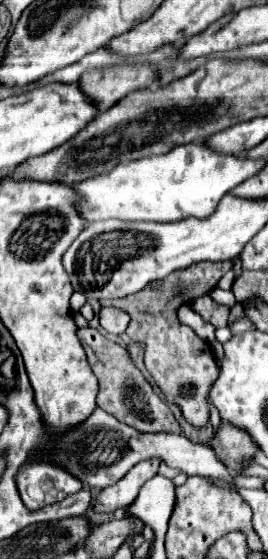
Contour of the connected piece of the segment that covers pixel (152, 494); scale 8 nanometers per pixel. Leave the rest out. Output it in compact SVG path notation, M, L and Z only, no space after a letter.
M152 478L152 482L146 482L140 488L140 494L128 506L128 514L144 520L146 524L154 516L158 516L158 518L154 518L154 524L148 524L148 526L154 530L156 538L164 540L168 518L172 514L172 504L174 504L174 498L176 498L174 490L176 488L174 488L172 480L168 480L168 478Z

